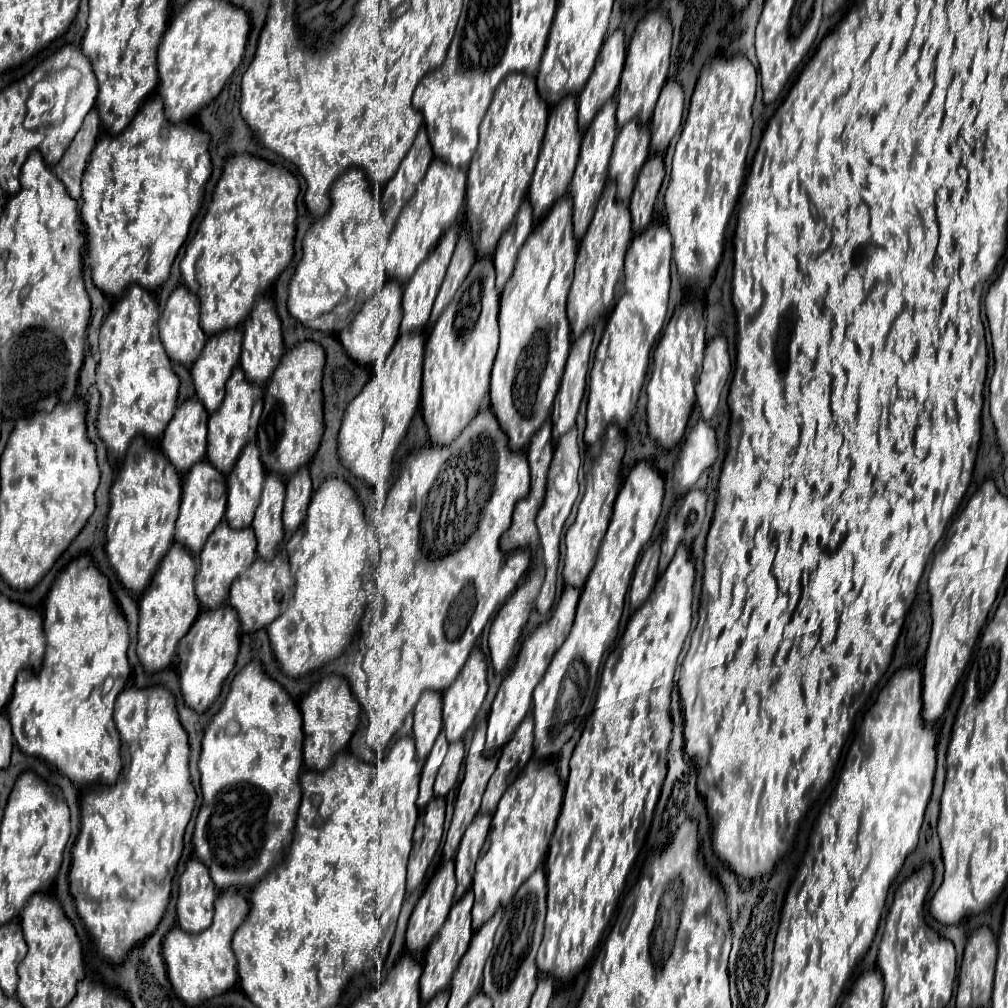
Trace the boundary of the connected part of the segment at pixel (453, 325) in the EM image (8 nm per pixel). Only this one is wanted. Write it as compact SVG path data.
M481 256L473 264L467 280L455 292L451 304L443 310L443 316L435 322L427 344L425 344L425 360L423 360L423 384L421 384L421 410L425 424L429 426L431 442L439 446L451 444L461 430L471 422L471 418L479 412L483 398L489 394L489 374L495 360L499 344L499 292L495 288L495 270L491 264L491 256Z

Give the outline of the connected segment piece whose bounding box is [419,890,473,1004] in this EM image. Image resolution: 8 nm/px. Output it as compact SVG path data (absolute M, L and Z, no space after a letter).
M467 890L467 896L463 896L457 904L453 904L443 928L435 934L435 938L431 940L427 952L425 952L425 964L423 964L423 976L419 982L419 990L421 990L421 1002L427 1004L427 1000L431 1000L431 996L435 996L437 992L441 992L443 988L449 988L451 976L461 960L461 956L465 954L469 940L473 936L471 930L471 906L473 906L473 896L471 890Z

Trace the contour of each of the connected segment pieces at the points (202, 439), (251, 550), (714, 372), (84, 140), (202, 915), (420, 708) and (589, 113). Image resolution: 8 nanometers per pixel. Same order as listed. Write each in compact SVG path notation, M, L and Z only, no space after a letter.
M189 398L177 404L175 414L163 432L161 448L181 474L205 456L207 416L209 412L203 404L197 398Z
M219 522L213 534L207 538L201 554L199 554L199 572L195 576L195 594L203 608L215 608L223 604L229 596L229 584L237 576L245 576L249 564L255 560L257 540L253 528L231 528L227 522Z
M715 336L705 348L703 372L695 386L697 406L701 408L701 414L705 420L709 420L717 410L719 394L729 378L729 372L731 372L731 362L727 352L727 338Z
M93 106L91 112L85 116L85 122L83 122L81 130L77 132L75 140L71 142L71 146L67 148L67 152L63 154L59 164L53 168L57 178L65 184L67 192L75 200L81 198L81 178L85 172L85 164L89 160L89 154L99 136L99 130L101 130L101 120L99 120L97 108Z
M191 858L185 866L185 872L179 878L179 896L177 896L177 924L189 934L201 934L211 924L213 902L219 896L215 884L211 884L209 868Z
M425 690L413 710L413 736L417 758L423 762L441 732L441 692Z
M617 28L603 44L593 74L589 76L583 92L579 94L579 128L587 128L595 116L595 112L609 100L619 84L621 70L625 62L625 36L623 30Z

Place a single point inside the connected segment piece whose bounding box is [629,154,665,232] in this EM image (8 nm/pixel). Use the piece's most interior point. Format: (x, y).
(651, 175)

